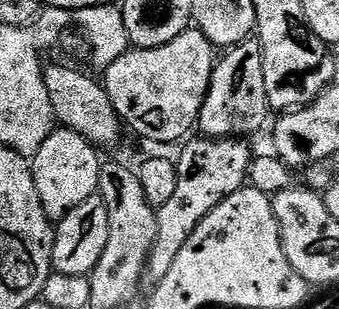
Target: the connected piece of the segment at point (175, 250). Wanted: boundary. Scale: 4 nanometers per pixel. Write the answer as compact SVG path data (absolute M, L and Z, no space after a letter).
M203 135L193 136L183 142L184 150L181 151L180 157L175 158L178 183L174 196L161 209L156 210L158 235L146 270L147 276L153 282L161 281L166 271L170 271L174 259L178 259L182 247L186 247L186 239L194 235L198 223L202 223L202 219L210 215L210 211L214 211L214 207L221 205L227 197L245 188L254 160L254 152L252 153L248 144L247 140L239 137Z

